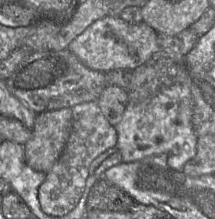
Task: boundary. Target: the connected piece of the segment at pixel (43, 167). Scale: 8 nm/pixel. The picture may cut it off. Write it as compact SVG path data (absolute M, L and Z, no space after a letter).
M71 108L37 114L31 137L23 145L25 164L35 171L48 172L66 145L71 125Z

